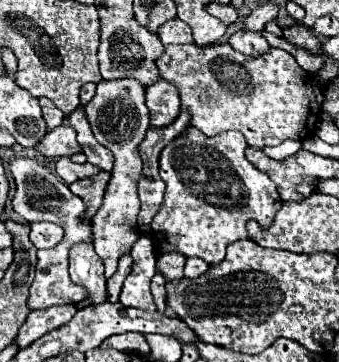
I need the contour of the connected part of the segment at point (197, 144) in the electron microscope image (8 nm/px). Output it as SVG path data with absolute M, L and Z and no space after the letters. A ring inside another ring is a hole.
M190 126L186 132L164 146L164 150L160 152L160 178L166 184L166 194L158 214L150 224L156 254L178 252L186 258L202 258L204 262L214 266L224 260L228 244L248 238L248 220L256 220L264 230L272 226L272 220L282 206L276 184L246 160L244 150L246 140L240 132L228 130L214 138L208 138L200 130L196 130L196 126Z

